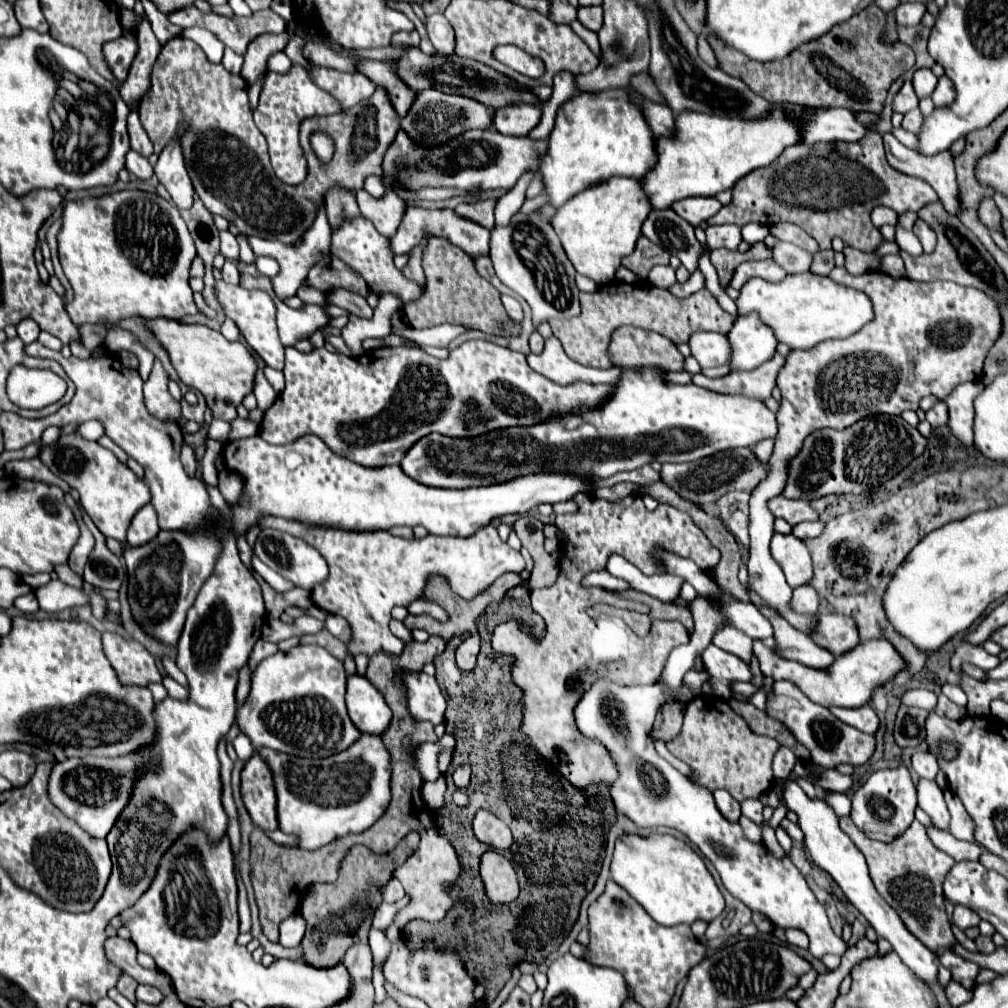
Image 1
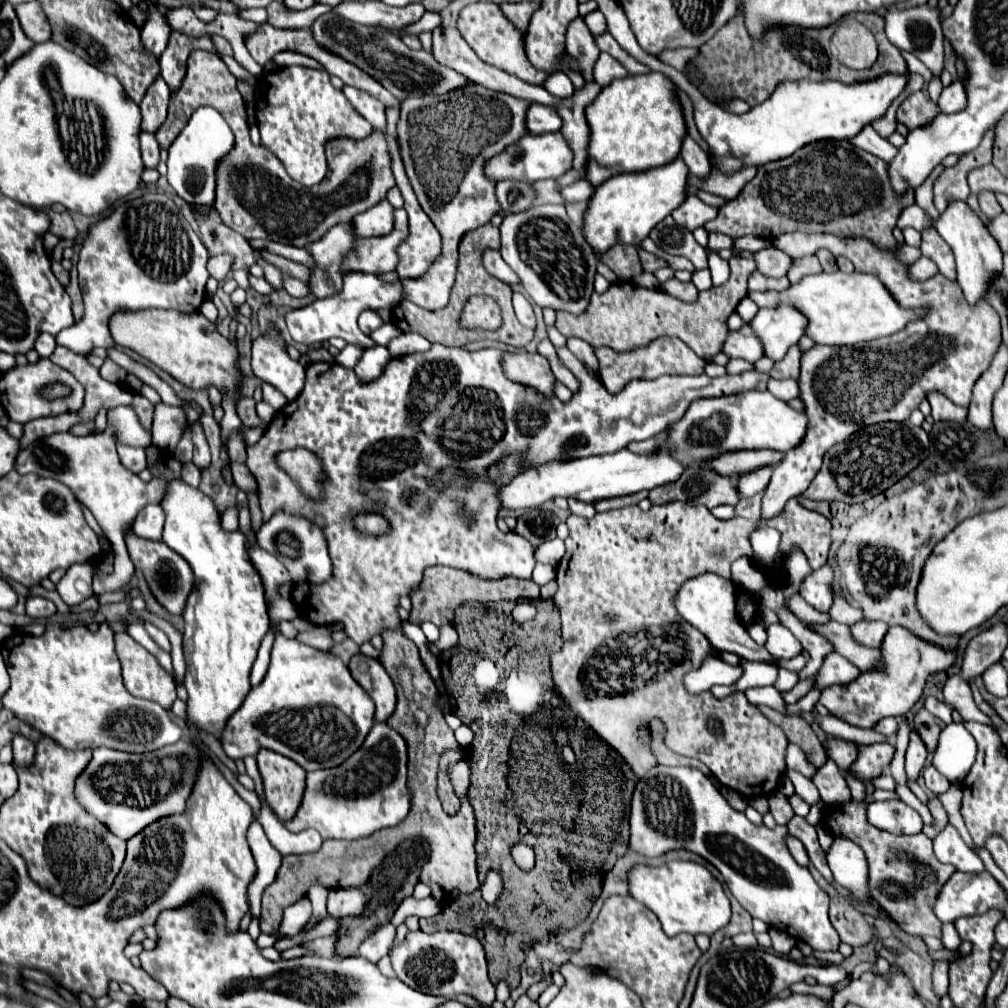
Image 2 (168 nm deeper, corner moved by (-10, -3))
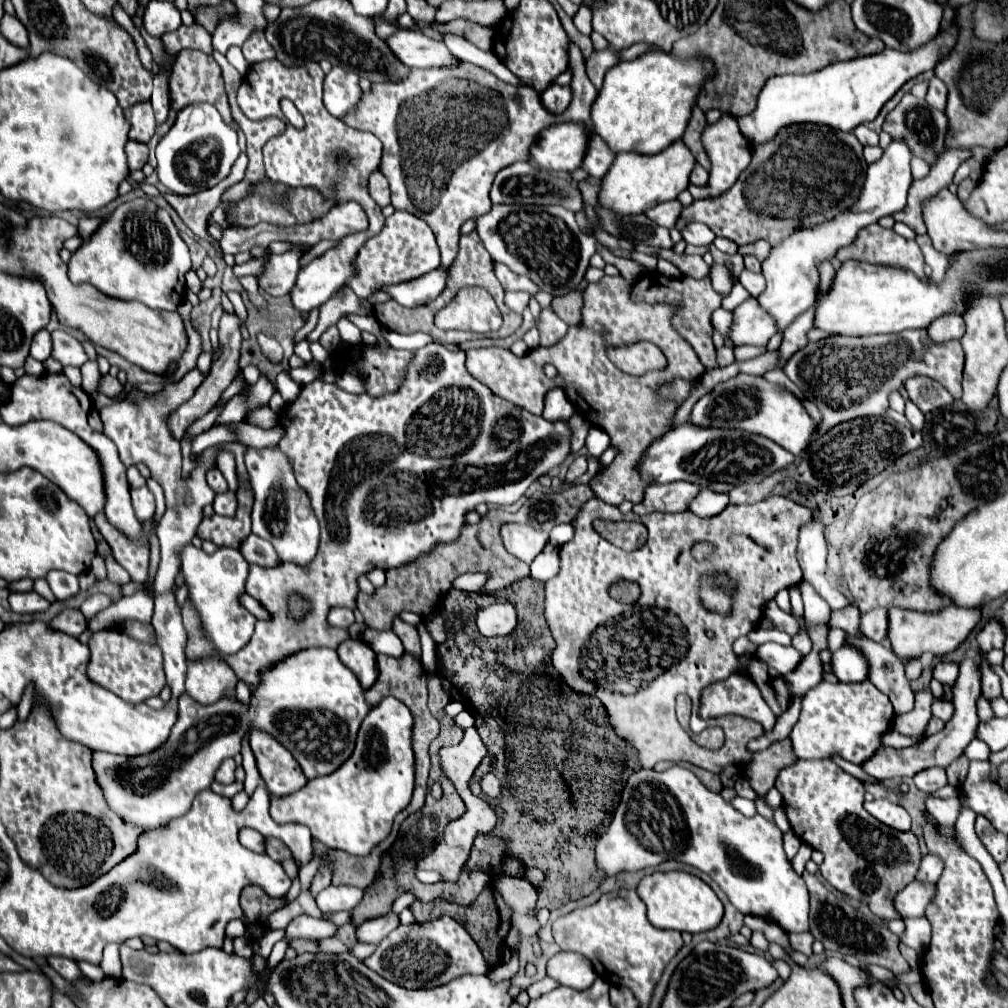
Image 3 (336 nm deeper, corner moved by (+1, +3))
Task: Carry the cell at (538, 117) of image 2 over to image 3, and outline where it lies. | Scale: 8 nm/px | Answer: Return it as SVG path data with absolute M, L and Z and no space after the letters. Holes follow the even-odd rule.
M551 84L547 90L541 92L541 104L553 116L563 114L565 108L569 106L569 102L571 102L571 88L569 86Z

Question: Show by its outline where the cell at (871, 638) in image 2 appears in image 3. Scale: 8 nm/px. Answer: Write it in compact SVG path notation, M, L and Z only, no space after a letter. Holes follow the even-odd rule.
M875 608L875 610L861 614L859 632L867 636L869 640L875 640L881 644L887 638L885 634L887 632L887 608Z

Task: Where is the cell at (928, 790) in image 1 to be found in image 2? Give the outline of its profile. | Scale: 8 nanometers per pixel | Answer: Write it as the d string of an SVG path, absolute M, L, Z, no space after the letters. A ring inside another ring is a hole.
M948 824L934 838L934 854L942 864L952 864L958 872L984 872L982 860L964 844L958 830Z

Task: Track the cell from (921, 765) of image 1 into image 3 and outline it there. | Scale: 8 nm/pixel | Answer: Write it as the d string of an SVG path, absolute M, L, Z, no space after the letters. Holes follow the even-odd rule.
M927 768L927 770L921 770L913 776L913 782L919 790L931 794L939 788L943 788L947 784L947 776L945 776L945 768Z

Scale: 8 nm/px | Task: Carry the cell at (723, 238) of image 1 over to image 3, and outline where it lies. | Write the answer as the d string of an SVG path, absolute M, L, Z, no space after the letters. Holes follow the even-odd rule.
M689 224L683 230L683 238L687 244L695 244L695 246L709 246L715 240L715 234L703 226L703 224Z

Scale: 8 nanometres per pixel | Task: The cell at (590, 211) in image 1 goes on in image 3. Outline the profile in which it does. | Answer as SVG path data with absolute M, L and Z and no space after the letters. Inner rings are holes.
M681 140L653 156L639 156L635 152L627 152L627 156L615 156L611 168L601 180L597 198L599 208L611 210L617 216L633 216L643 214L661 202L675 200L679 192L689 186L689 174L693 166L695 158Z

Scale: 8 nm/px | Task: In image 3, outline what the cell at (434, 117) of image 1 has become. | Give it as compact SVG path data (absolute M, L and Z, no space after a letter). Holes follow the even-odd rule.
M569 42L569 68L571 68L571 90L573 90L573 100L569 104L569 108L561 114L561 116L551 116L549 112L545 112L545 108L541 106L539 102L539 92L535 92L533 88L529 86L509 86L507 82L501 82L497 76L493 76L491 72L483 70L483 68L475 68L473 64L461 64L457 68L431 68L431 70L413 70L411 76L407 76L407 80L399 80L395 84L373 84L373 90L371 92L365 92L363 94L363 100L359 104L359 110L355 110L353 114L345 116L343 122L351 124L353 128L365 128L369 132L373 132L381 142L383 142L383 158L381 158L381 164L379 164L379 170L387 176L389 180L389 186L391 186L391 204L395 206L395 210L407 210L407 212L413 212L415 216L419 216L421 220L425 220L435 238L437 238L437 244L441 248L441 268L447 268L455 256L457 256L457 244L459 244L459 230L461 226L469 220L469 218L479 218L483 214L487 214L491 210L491 200L489 200L489 190L491 190L491 184L493 184L493 178L495 178L495 172L499 172L499 168L505 168L507 164L513 164L517 160L527 160L527 148L535 142L535 136L539 136L539 132L543 128L547 128L549 124L557 124L557 122L589 122L589 110L591 110L591 104L595 100L595 94L597 94L597 88L591 84L591 80L587 78L587 72L585 72L585 58L583 58L583 52L581 48L575 44L575 42Z

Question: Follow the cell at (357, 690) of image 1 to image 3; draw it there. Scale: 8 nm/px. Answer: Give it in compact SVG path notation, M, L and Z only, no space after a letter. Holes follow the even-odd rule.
M345 640L343 644L339 644L337 654L341 662L357 676L363 690L369 690L375 684L379 672L375 652L367 644L363 644L361 640Z

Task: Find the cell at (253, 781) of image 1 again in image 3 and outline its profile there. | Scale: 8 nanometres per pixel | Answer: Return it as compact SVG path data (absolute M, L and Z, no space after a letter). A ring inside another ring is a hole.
M251 730L249 744L257 760L257 768L265 782L265 788L273 798L283 798L303 788L307 778L303 776L291 752L287 752L277 740L267 736L265 732Z

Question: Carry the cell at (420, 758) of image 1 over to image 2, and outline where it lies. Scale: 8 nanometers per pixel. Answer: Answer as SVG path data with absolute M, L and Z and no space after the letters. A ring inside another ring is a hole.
M461 725L454 731L454 735L460 746L465 748L471 746L474 734L469 727Z

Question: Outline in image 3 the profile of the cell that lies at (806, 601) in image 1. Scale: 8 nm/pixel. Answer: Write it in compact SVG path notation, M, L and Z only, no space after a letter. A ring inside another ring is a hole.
M813 520L809 526L801 528L799 532L799 546L797 546L797 560L803 570L803 580L809 582L815 592L833 608L843 608L851 604L839 590L835 590L827 576L825 576L825 560L827 560L827 544L823 538L823 524Z

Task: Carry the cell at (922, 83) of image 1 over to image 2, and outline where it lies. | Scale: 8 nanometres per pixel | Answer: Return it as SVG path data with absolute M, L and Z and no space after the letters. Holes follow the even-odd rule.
M928 4L914 6L914 8L888 8L884 14L884 32L888 40L898 46L900 50L916 54L932 74L942 72L942 58L944 58L944 34L942 34L942 18L938 8L930 8Z

